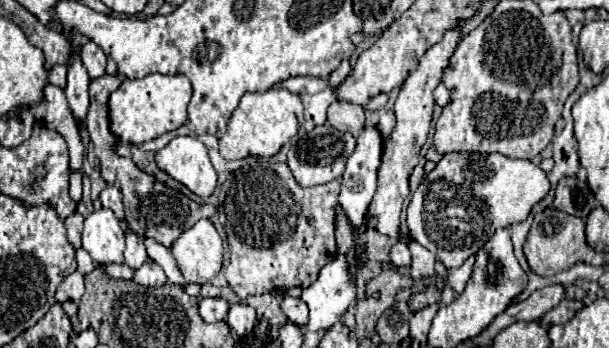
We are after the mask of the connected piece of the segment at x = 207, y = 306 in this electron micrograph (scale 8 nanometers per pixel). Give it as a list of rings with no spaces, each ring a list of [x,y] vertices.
[[[200,298],[200,316],[204,322],[220,322],[228,314],[228,302],[224,298]]]

